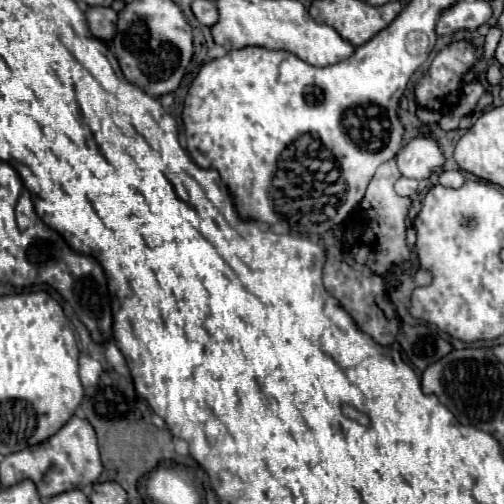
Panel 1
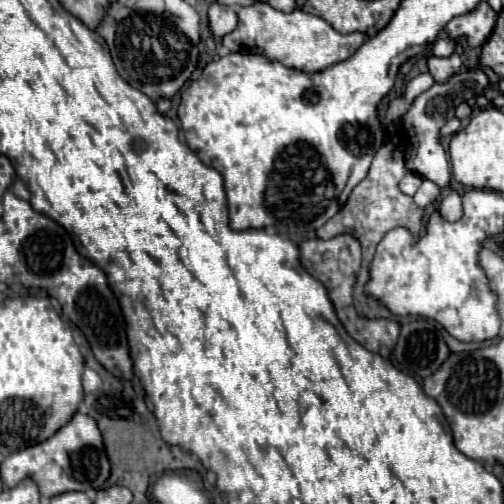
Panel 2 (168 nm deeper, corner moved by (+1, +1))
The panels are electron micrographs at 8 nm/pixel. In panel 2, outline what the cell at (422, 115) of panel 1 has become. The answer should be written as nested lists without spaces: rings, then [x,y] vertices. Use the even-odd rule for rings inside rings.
[[[469,68],[469,70],[455,74],[445,84],[435,82],[427,92],[419,94],[413,100],[411,108],[405,112],[405,116],[401,120],[403,130],[409,136],[409,144],[407,144],[407,150],[405,150],[405,166],[407,166],[409,172],[415,172],[421,178],[435,182],[439,188],[449,186],[449,160],[447,160],[445,148],[441,146],[439,130],[447,120],[451,120],[455,116],[455,104],[459,100],[465,100],[467,96],[471,98],[473,94],[483,92],[487,86],[489,86],[487,74],[481,68],[475,68],[475,70]]]

